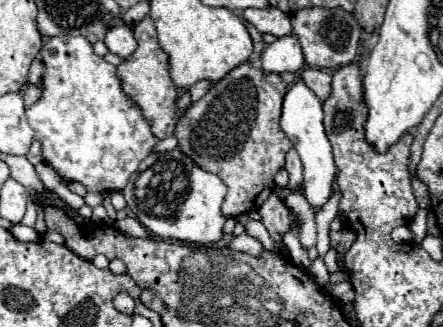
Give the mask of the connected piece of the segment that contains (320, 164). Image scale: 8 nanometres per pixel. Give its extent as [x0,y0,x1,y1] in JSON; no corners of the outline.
[280,78,336,208]

